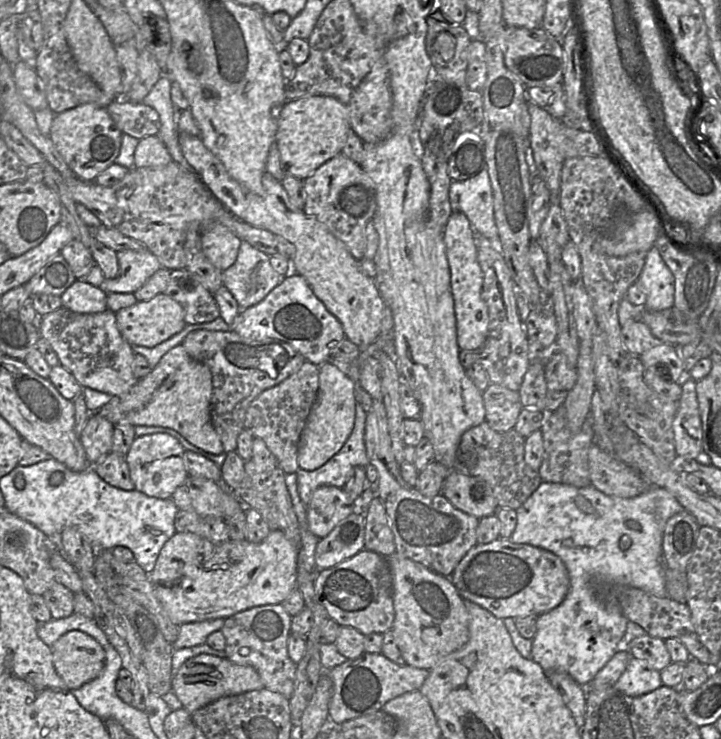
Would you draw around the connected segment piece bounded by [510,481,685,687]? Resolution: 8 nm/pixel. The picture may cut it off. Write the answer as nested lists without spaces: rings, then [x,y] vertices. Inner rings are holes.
[[[542,481],[537,490],[516,510],[517,525],[510,541],[548,550],[564,562],[570,577],[570,589],[563,602],[539,615],[537,632],[532,639],[532,660],[549,672],[565,672],[578,684],[587,687],[596,674],[610,661],[623,643],[629,620],[605,602],[598,584],[621,585],[643,590],[658,597],[667,597],[663,535],[669,518],[685,510],[675,496],[664,488],[650,486],[634,498],[609,496],[593,486],[577,488],[561,483]],[[627,536],[631,544],[623,550],[620,542]]]

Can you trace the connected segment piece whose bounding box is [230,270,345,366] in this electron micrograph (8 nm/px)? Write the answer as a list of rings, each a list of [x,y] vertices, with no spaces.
[[[291,271],[283,276],[280,283],[275,286],[259,303],[242,309],[237,315],[231,330],[246,340],[261,341],[275,339],[289,344],[295,351],[304,356],[306,361],[320,366],[330,359],[330,351],[345,338],[343,328],[338,319],[332,315],[324,304],[315,296],[304,277]]]

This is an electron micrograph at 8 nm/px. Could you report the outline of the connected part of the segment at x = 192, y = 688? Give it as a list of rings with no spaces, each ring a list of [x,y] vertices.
[[[199,654],[185,661],[172,680],[173,692],[190,714],[222,697],[263,688],[263,682],[253,667],[235,664],[225,657],[209,654]]]

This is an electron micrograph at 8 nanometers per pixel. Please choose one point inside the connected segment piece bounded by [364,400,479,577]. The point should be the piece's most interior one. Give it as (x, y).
(428, 530)

